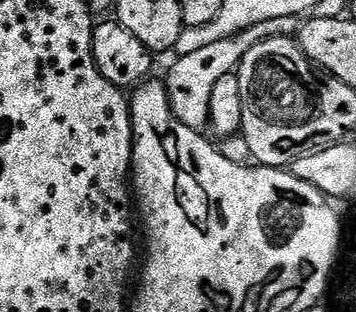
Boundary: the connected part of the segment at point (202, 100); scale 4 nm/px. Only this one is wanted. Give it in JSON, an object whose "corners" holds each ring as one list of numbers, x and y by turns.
{"corners":[[284,16,280,20,267,20,265,24,252,24,252,28,240,32,236,36,228,36,228,40,219,40,216,44,199,48,188,56,177,56,170,66,170,71,164,77,166,94,170,97,170,104,175,108,186,106,184,120,188,128,202,132,210,126,210,105,212,104,212,92,216,89,216,83,220,76,228,76,235,73,238,66,264,40,273,38,294,38,302,29,302,18,296,16]]}

